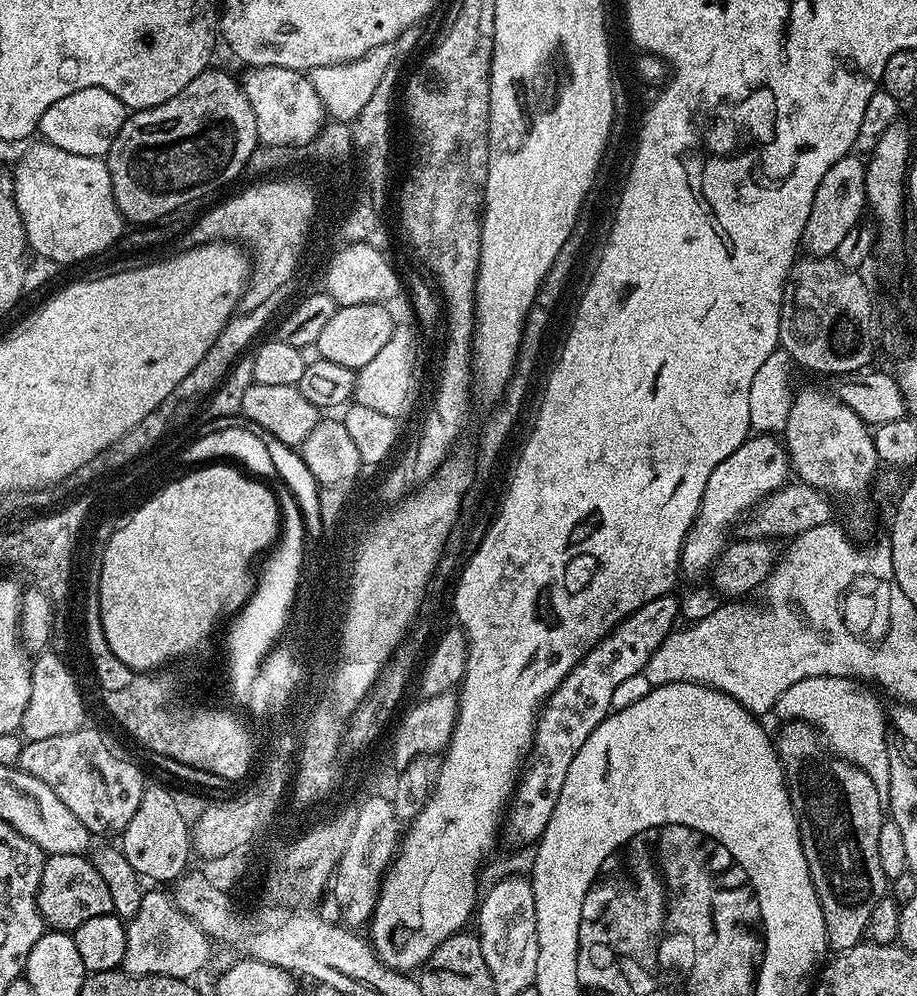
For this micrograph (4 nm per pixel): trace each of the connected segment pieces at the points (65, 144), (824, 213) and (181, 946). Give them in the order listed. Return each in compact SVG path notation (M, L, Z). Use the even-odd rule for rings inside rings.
M87 88L70 94L70 98L62 98L62 102L54 102L54 106L50 106L46 114L42 114L38 132L43 143L58 146L58 150L104 158L107 157L118 130L122 130L125 119L126 109L123 102L114 98L110 90Z
M849 154L834 162L826 170L822 182L818 182L818 194L814 194L814 206L810 218L806 218L806 230L802 248L810 256L832 256L845 240L846 234L861 223L866 212L866 186L864 185L865 161L859 155Z
M145 891L138 912L127 921L126 927L126 954L122 968L129 976L173 976L188 980L208 964L213 947L210 938L179 908L169 893L167 896L164 892Z

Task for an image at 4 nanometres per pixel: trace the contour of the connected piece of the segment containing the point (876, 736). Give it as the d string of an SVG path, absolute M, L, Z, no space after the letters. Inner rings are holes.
M850 676L802 678L802 682L794 682L794 686L778 698L774 712L781 716L781 721L803 722L815 728L831 751L863 770L866 778L874 782L878 798L884 802L890 794L890 724L879 698L864 688L867 687L861 681Z

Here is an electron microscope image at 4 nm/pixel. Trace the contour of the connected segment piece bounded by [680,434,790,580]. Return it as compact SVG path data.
M772 434L749 435L744 444L738 446L738 450L734 450L734 454L730 454L730 458L722 458L722 462L718 462L718 466L714 466L714 474L710 474L710 482L706 482L706 490L696 520L692 523L692 528L684 539L684 548L680 552L680 570L683 579L696 580L699 576L707 577L710 569L719 560L721 552L729 543L730 537L727 536L727 532L732 524L738 523L739 520L741 523L746 514L751 512L764 497L783 488L785 484L789 483L789 480L788 453L785 445Z

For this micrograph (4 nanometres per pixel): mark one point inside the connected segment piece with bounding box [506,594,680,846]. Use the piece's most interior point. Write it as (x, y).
(581, 702)

